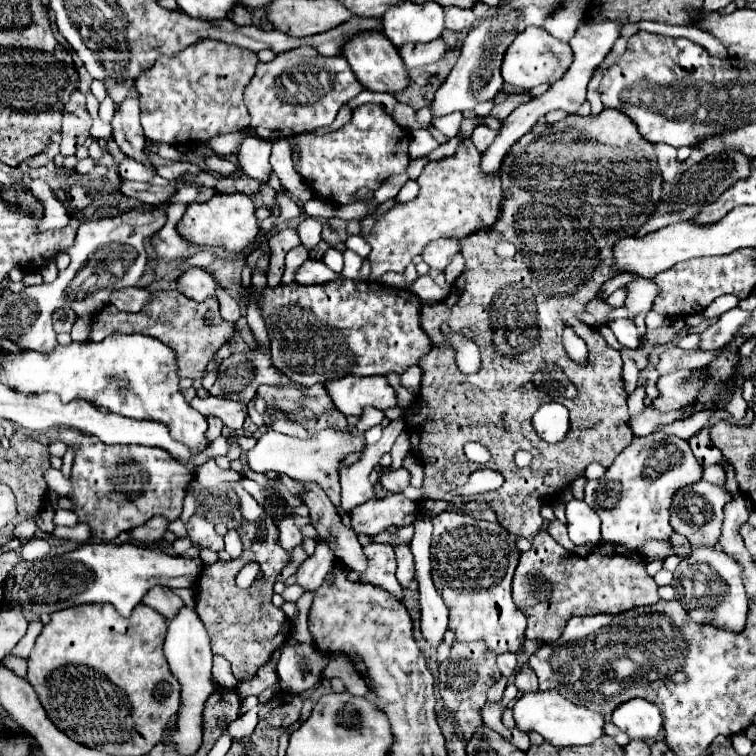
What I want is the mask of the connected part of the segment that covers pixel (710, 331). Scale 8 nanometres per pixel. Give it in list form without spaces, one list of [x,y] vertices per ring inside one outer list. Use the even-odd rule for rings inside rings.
[[[733,308],[729,312],[725,312],[715,324],[711,324],[707,330],[701,332],[701,342],[699,342],[699,350],[717,350],[721,346],[725,346],[731,336],[735,336],[737,328],[741,328],[741,324],[745,324],[745,320],[749,320],[751,312],[745,312],[741,308]]]

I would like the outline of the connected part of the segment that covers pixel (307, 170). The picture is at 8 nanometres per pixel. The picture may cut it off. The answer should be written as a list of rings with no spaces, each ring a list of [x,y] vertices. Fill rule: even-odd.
[[[377,104],[357,106],[353,112],[353,118],[335,132],[327,132],[323,136],[315,136],[315,134],[291,136],[289,142],[291,142],[291,148],[297,150],[301,156],[301,164],[297,164],[299,174],[321,199],[337,202],[337,204],[355,202],[353,196],[361,186],[381,184],[387,176],[406,172],[409,164],[409,134]]]

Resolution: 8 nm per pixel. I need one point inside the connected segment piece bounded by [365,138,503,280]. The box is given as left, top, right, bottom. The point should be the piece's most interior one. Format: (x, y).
(455, 199)

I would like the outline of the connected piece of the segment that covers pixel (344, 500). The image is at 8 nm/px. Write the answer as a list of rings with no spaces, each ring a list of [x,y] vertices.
[[[393,420],[387,428],[383,428],[381,440],[377,444],[365,448],[359,462],[355,462],[351,466],[341,464],[341,508],[343,508],[343,512],[349,512],[349,508],[355,508],[357,504],[363,504],[371,498],[377,500],[377,498],[389,496],[387,490],[383,490],[383,494],[375,492],[373,484],[369,482],[369,474],[377,466],[379,458],[391,450],[393,442],[397,440],[397,436],[401,434],[403,428],[405,428],[403,420]]]

